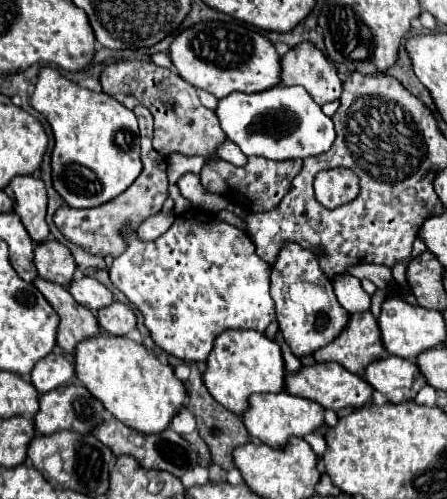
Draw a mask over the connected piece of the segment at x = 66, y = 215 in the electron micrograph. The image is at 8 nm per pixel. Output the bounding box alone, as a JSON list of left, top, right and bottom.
[53,106,169,258]

